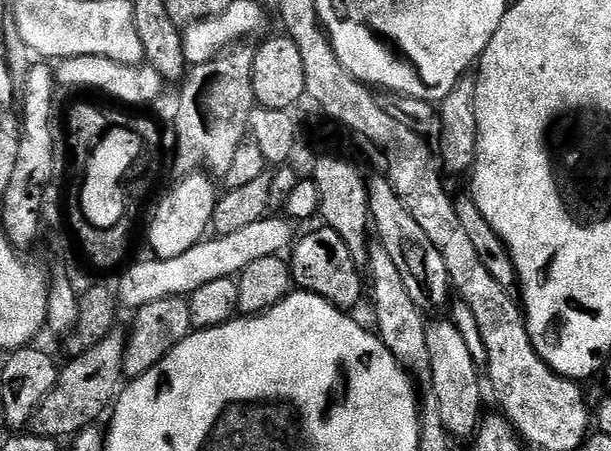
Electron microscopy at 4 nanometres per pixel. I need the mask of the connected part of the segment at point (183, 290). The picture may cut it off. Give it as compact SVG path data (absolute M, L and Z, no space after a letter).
M269 215L231 235L216 235L211 238L213 241L202 240L190 247L190 251L185 251L174 259L147 259L148 261L140 261L137 265L129 264L123 270L124 278L118 284L119 304L123 308L125 305L129 311L135 311L146 307L146 303L155 303L157 299L187 298L188 294L198 291L202 283L210 283L213 279L235 278L243 269L250 267L254 259L279 257L291 250L294 244L292 228L293 222L287 216Z

